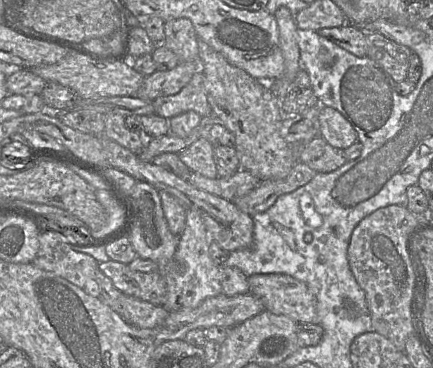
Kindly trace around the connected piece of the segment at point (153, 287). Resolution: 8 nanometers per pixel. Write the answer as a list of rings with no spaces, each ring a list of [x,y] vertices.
[[[111,259],[98,264],[99,270],[123,294],[157,306],[163,306],[166,301],[167,285],[162,272],[133,271],[128,265]]]

